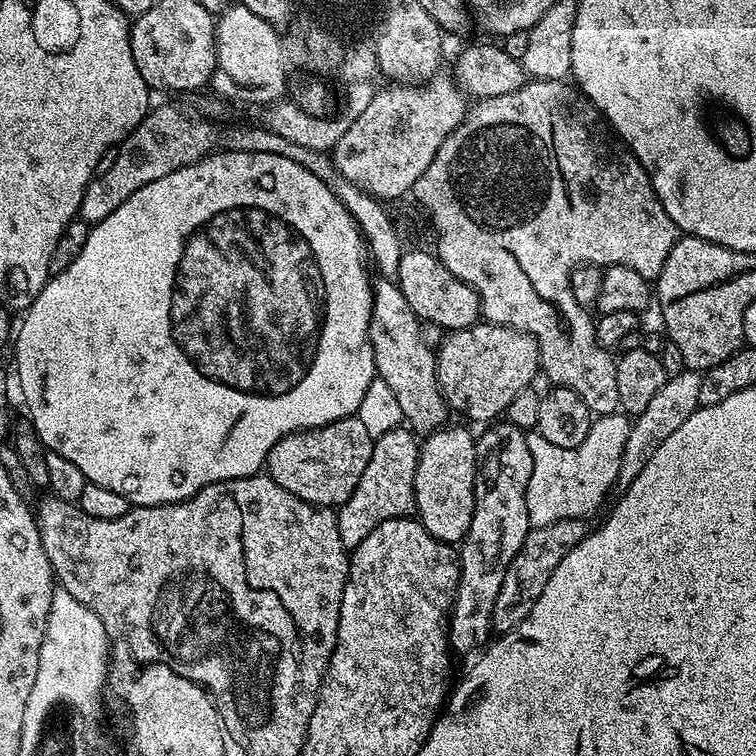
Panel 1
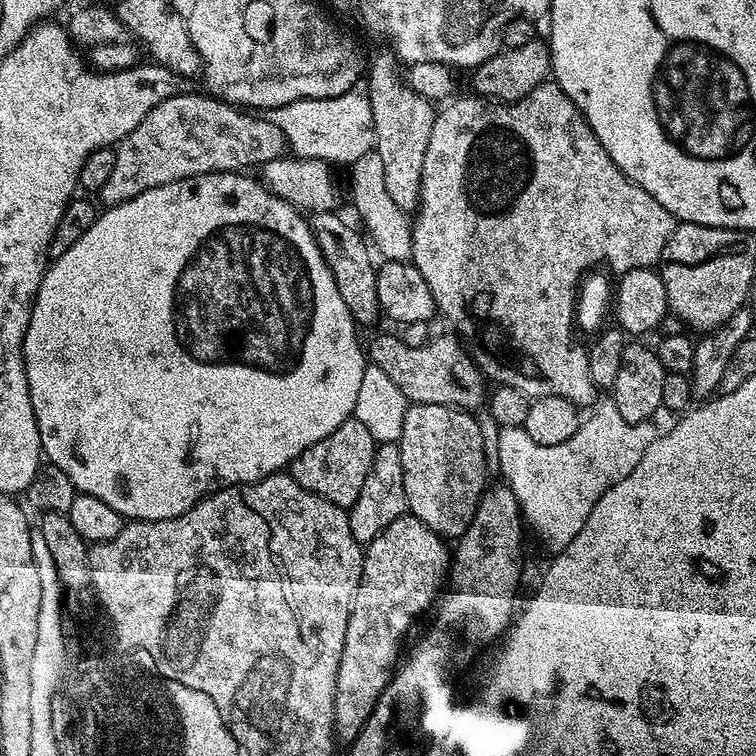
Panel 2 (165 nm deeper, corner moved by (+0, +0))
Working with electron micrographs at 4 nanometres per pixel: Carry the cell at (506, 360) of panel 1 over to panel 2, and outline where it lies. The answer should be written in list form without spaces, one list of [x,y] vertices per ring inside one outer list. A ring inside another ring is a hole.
[[[384,332],[366,344],[366,356],[375,367],[381,368],[394,381],[394,386],[398,386],[398,390],[402,390],[402,394],[413,404],[437,404],[438,406],[476,410],[479,404],[481,407],[485,403],[486,377],[480,371],[480,365],[476,363],[473,353],[466,347],[465,341],[455,334],[433,335],[427,344],[415,348],[406,346],[406,342],[401,340],[399,335],[392,333],[391,336],[390,333]]]

